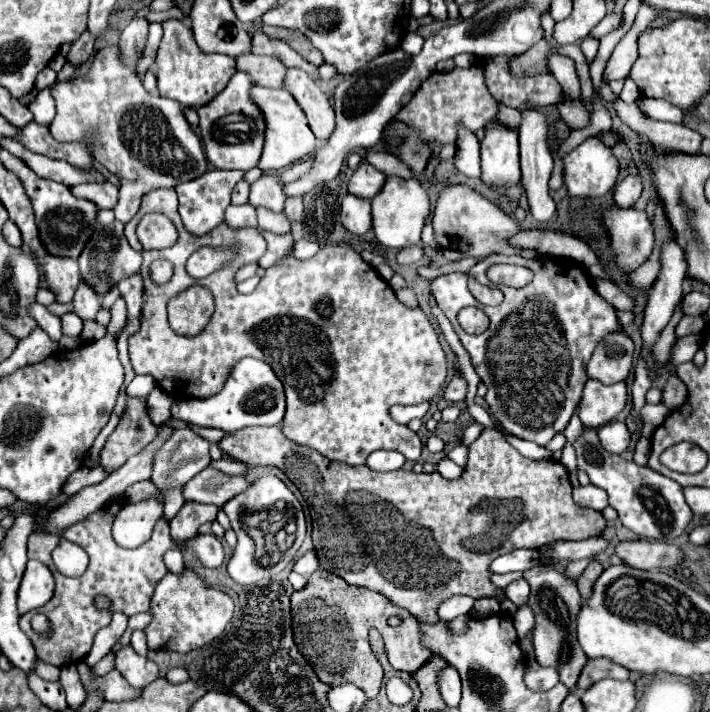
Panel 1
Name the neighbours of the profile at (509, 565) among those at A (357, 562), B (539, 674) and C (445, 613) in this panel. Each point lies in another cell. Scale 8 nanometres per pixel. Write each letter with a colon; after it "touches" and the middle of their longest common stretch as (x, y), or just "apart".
A: touches (510, 551)
B: apart
C: apart

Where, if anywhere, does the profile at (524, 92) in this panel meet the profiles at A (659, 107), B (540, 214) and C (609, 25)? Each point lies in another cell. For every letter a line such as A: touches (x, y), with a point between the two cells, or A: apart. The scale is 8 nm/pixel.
A: apart
B: touches (530, 108)
C: apart

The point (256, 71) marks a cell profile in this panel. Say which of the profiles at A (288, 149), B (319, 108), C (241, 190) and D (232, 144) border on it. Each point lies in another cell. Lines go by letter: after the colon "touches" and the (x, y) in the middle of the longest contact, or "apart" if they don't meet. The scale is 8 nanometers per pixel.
A: touches (268, 86)
B: touches (283, 78)
C: apart
D: touches (248, 75)

